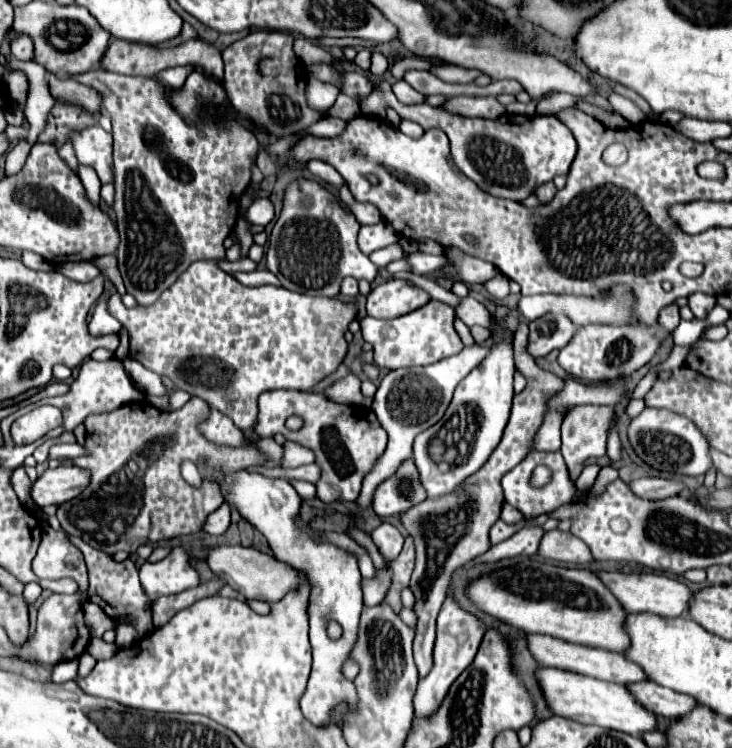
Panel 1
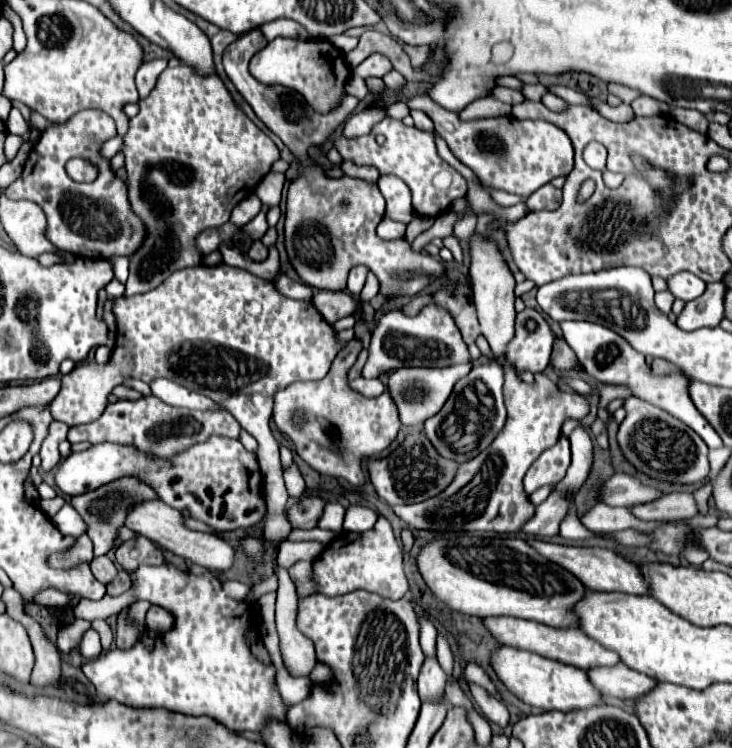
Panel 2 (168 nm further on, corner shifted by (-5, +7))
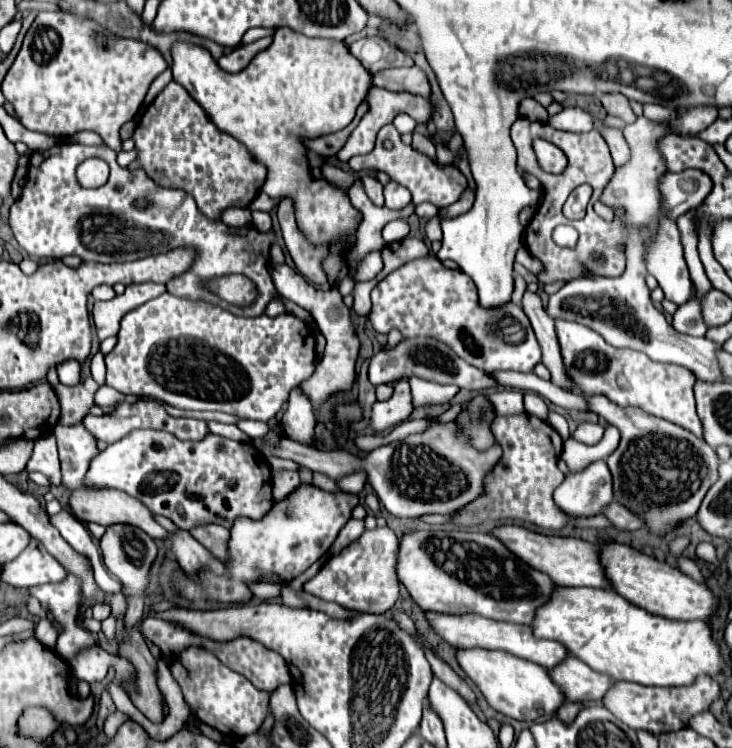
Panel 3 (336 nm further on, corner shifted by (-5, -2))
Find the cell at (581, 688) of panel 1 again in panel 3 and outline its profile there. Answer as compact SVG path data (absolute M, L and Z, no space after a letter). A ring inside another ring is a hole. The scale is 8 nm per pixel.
M460 649L456 653L456 659L460 661L460 667L466 671L466 675L478 685L478 689L484 693L486 701L500 713L518 719L518 721L536 721L542 715L558 713L558 709L564 705L566 697L562 689L552 681L548 669L530 663L526 659L514 657L504 651L488 651L488 649Z

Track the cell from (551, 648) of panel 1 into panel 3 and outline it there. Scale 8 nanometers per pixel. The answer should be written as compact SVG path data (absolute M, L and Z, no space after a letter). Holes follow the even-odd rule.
M426 613L430 625L434 631L444 637L450 645L458 649L472 649L472 647L482 647L482 649L496 649L496 651L506 651L512 653L520 659L528 659L532 663L538 663L546 669L554 669L560 665L564 659L570 657L570 651L558 641L548 641L548 639L538 639L532 633L530 625L516 625L516 623L504 623L504 621L492 621L480 615L440 615L440 613Z

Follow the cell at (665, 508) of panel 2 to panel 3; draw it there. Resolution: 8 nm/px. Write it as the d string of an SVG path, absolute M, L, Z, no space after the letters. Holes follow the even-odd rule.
M614 501L612 505L608 505L604 509L604 515L618 527L624 531L636 531L642 527L642 519L638 519L638 515L634 515L634 511L630 511L628 507L622 507L622 503Z

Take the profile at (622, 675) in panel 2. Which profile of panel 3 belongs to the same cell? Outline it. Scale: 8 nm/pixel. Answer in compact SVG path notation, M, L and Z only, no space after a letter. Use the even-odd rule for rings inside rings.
M578 657L566 659L550 669L550 677L554 677L558 687L562 687L568 701L602 701L610 687L616 685L616 679L586 667Z

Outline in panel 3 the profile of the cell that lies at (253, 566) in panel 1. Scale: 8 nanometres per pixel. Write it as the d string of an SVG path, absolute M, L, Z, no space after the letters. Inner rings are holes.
M76 489L70 497L70 507L72 507L72 513L80 521L86 521L86 523L98 523L98 525L104 525L104 527L114 525L114 523L126 523L126 525L140 527L152 539L158 539L158 541L168 539L168 531L158 525L158 521L150 513L150 509L140 499L134 499L134 497L126 495L124 491L116 491L116 489L104 489L104 491L102 489Z

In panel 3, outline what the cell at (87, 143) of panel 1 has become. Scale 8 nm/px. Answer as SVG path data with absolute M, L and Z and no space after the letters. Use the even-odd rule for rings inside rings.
M40 11L2 81L2 93L14 105L20 123L32 131L68 137L90 129L120 151L120 127L138 113L150 83L166 67L154 47L118 37L90 17ZM98 35L104 37L104 43L98 43Z

